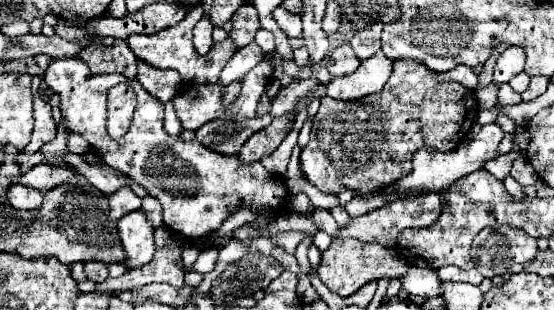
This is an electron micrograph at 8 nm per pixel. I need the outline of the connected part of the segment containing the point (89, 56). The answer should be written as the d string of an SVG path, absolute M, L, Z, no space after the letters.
M96 37L79 54L92 74L118 72L130 81L136 79L136 55L122 39Z

